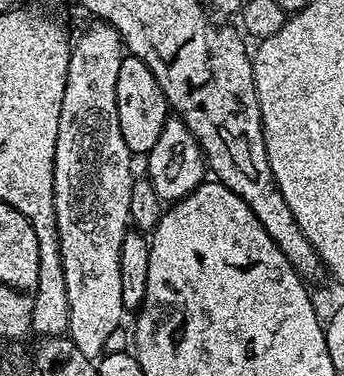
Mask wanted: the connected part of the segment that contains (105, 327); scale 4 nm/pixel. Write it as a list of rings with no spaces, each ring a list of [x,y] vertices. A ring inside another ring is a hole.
[[[92,23],[84,38],[72,46],[72,58],[66,79],[66,91],[62,95],[62,115],[58,119],[58,143],[54,151],[54,207],[56,230],[60,240],[62,271],[66,275],[66,299],[68,300],[67,336],[82,354],[93,359],[104,353],[106,339],[114,329],[122,325],[126,310],[122,303],[122,239],[130,228],[130,187],[134,180],[131,165],[134,161],[122,139],[122,127],[118,127],[116,88],[118,67],[126,50],[120,40],[120,32],[107,23]]]

